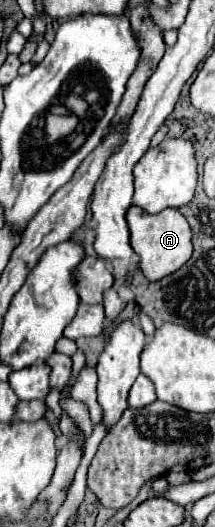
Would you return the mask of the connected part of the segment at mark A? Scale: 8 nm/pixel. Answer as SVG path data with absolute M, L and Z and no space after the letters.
M130 207L126 211L126 221L130 229L130 245L134 253L140 257L140 269L150 281L158 281L164 275L174 273L186 259L192 255L192 235L190 225L186 223L186 217L178 209L164 209L156 215L150 215L142 211L140 207Z

